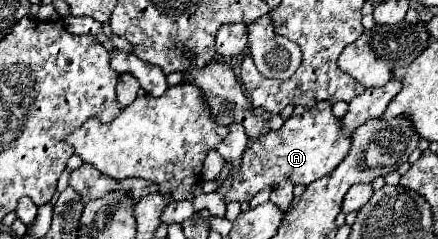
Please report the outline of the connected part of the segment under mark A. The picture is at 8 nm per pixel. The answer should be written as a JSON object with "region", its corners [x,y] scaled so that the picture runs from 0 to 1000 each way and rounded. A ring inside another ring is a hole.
{"region":[[[733,427],[719,452],[696,460],[687,485],[655,494],[642,544],[614,544],[568,603],[550,661],[550,711],[537,728],[514,845],[573,845],[591,795],[628,787],[646,753],[701,778],[760,720],[769,686],[792,653],[797,619],[801,569],[788,569],[779,494],[760,485],[751,427]]]}

